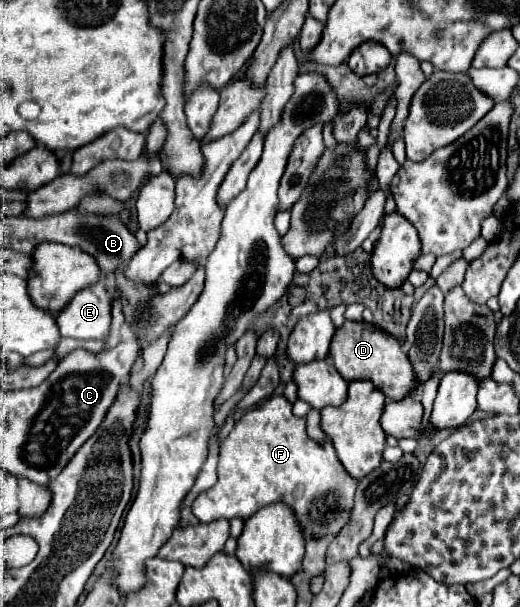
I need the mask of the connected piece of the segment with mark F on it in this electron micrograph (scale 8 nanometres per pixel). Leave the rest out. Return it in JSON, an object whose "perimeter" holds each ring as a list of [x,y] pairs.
{"perimeter":[[[270,396],[262,406],[248,410],[220,442],[218,482],[192,502],[200,522],[218,518],[248,518],[270,502],[284,502],[302,522],[306,538],[334,538],[350,516],[356,480],[346,474],[334,448],[324,448],[306,434],[306,420],[292,414],[284,396]]]}

